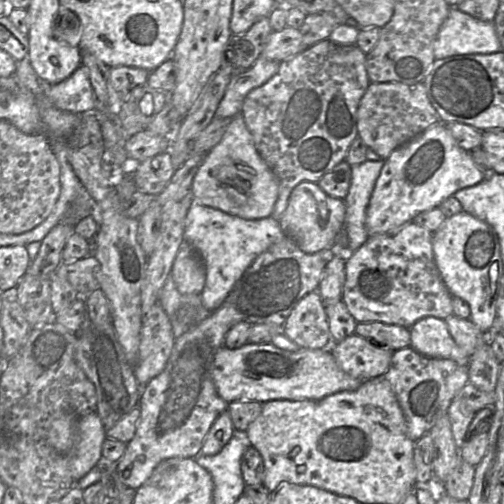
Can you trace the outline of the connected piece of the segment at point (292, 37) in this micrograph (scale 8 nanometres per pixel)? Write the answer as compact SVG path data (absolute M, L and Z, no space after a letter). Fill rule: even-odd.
M287 26L279 32L272 31L261 55L282 62L305 51L308 47L300 30Z

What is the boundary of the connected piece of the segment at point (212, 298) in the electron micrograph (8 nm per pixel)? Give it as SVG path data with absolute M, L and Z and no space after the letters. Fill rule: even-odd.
M193 197L185 219L184 240L198 252L205 265L206 283L201 293L203 306L209 312L219 308L251 263L284 236L279 221L272 216L243 219L207 207Z

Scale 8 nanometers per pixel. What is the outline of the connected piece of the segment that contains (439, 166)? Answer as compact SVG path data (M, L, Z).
M437 122L392 151L385 160L366 211L367 233L373 236L394 231L419 213L439 207L458 190L484 181L489 174L474 163L469 151L458 145L446 124Z

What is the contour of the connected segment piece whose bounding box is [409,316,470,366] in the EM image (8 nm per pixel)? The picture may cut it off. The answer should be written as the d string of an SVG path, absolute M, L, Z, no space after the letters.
M424 317L415 322L409 330L410 346L421 355L451 359L459 365L468 365L470 355L456 344L443 319Z

